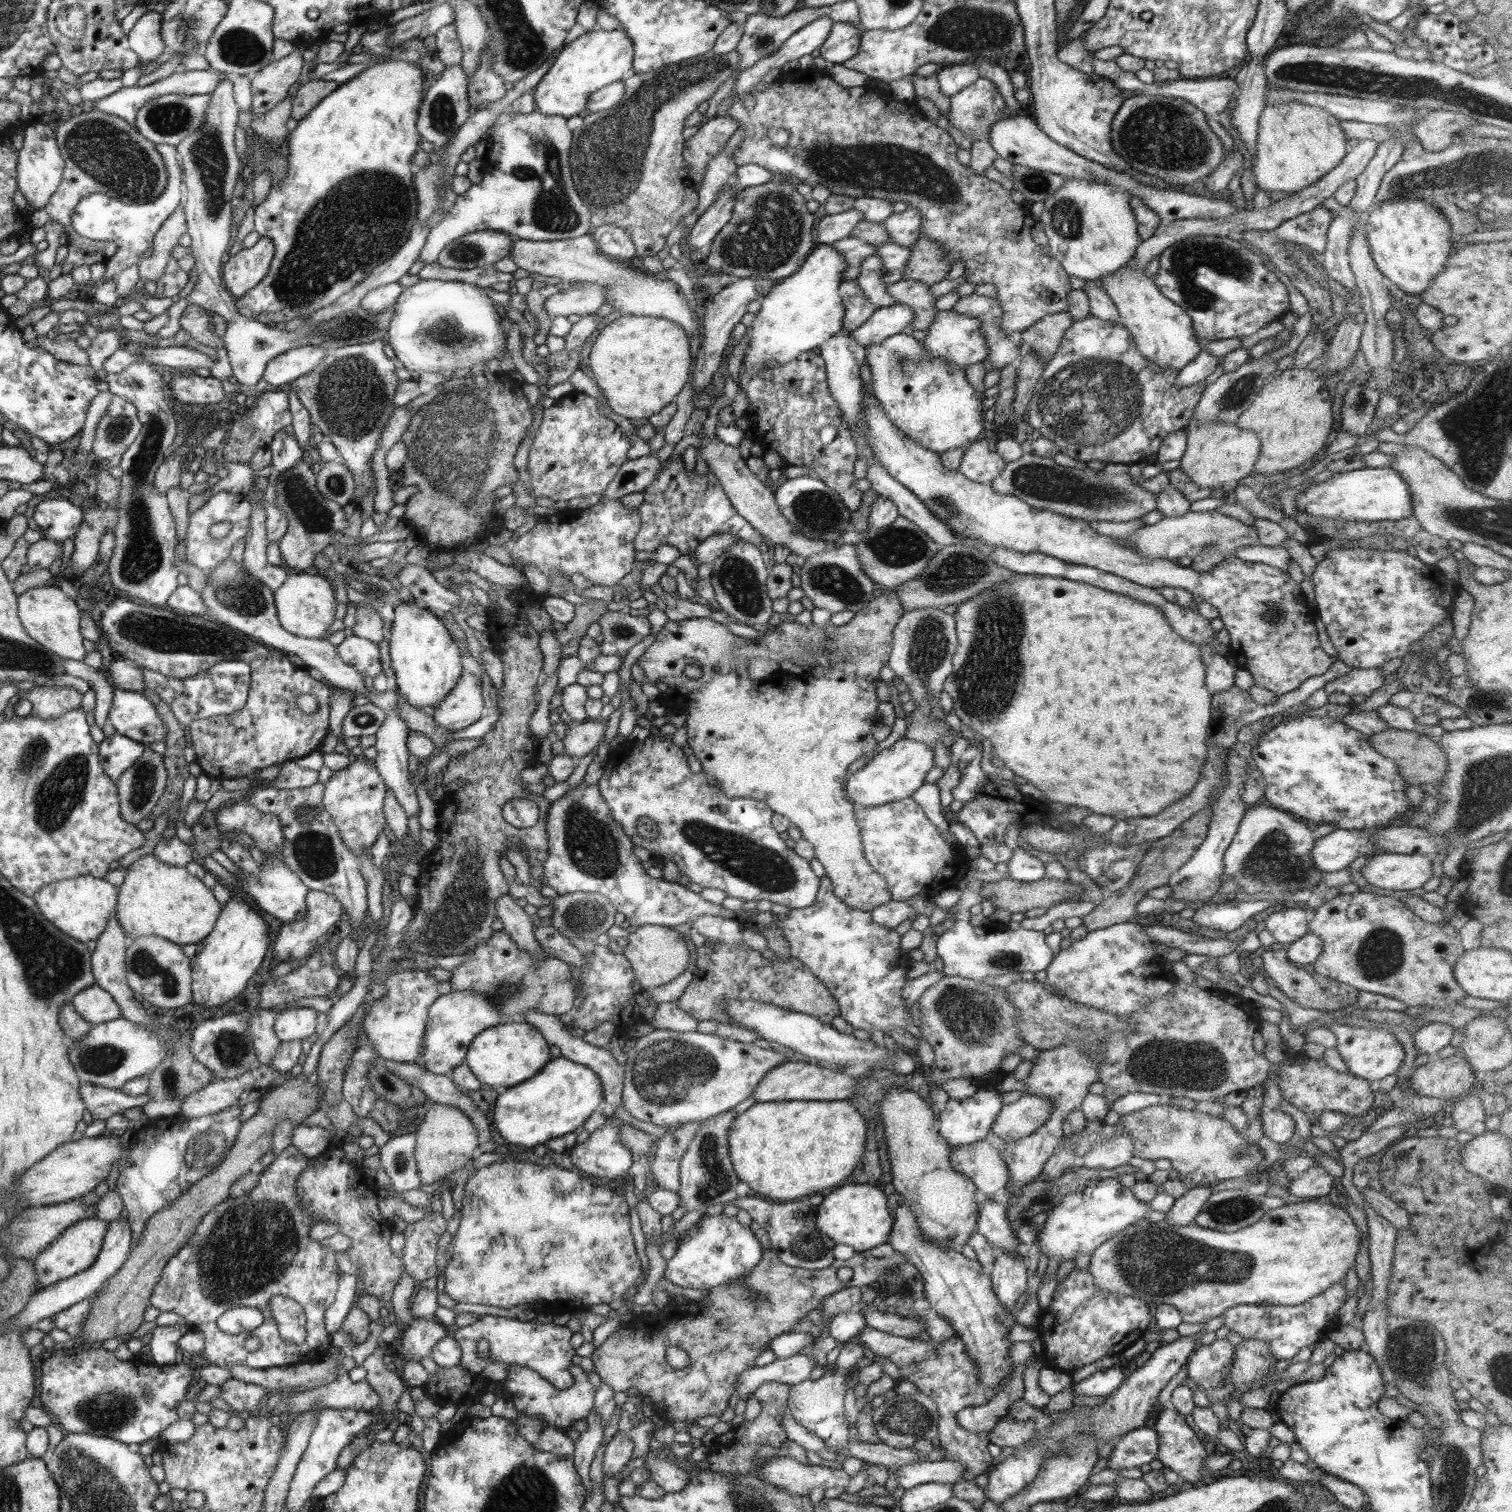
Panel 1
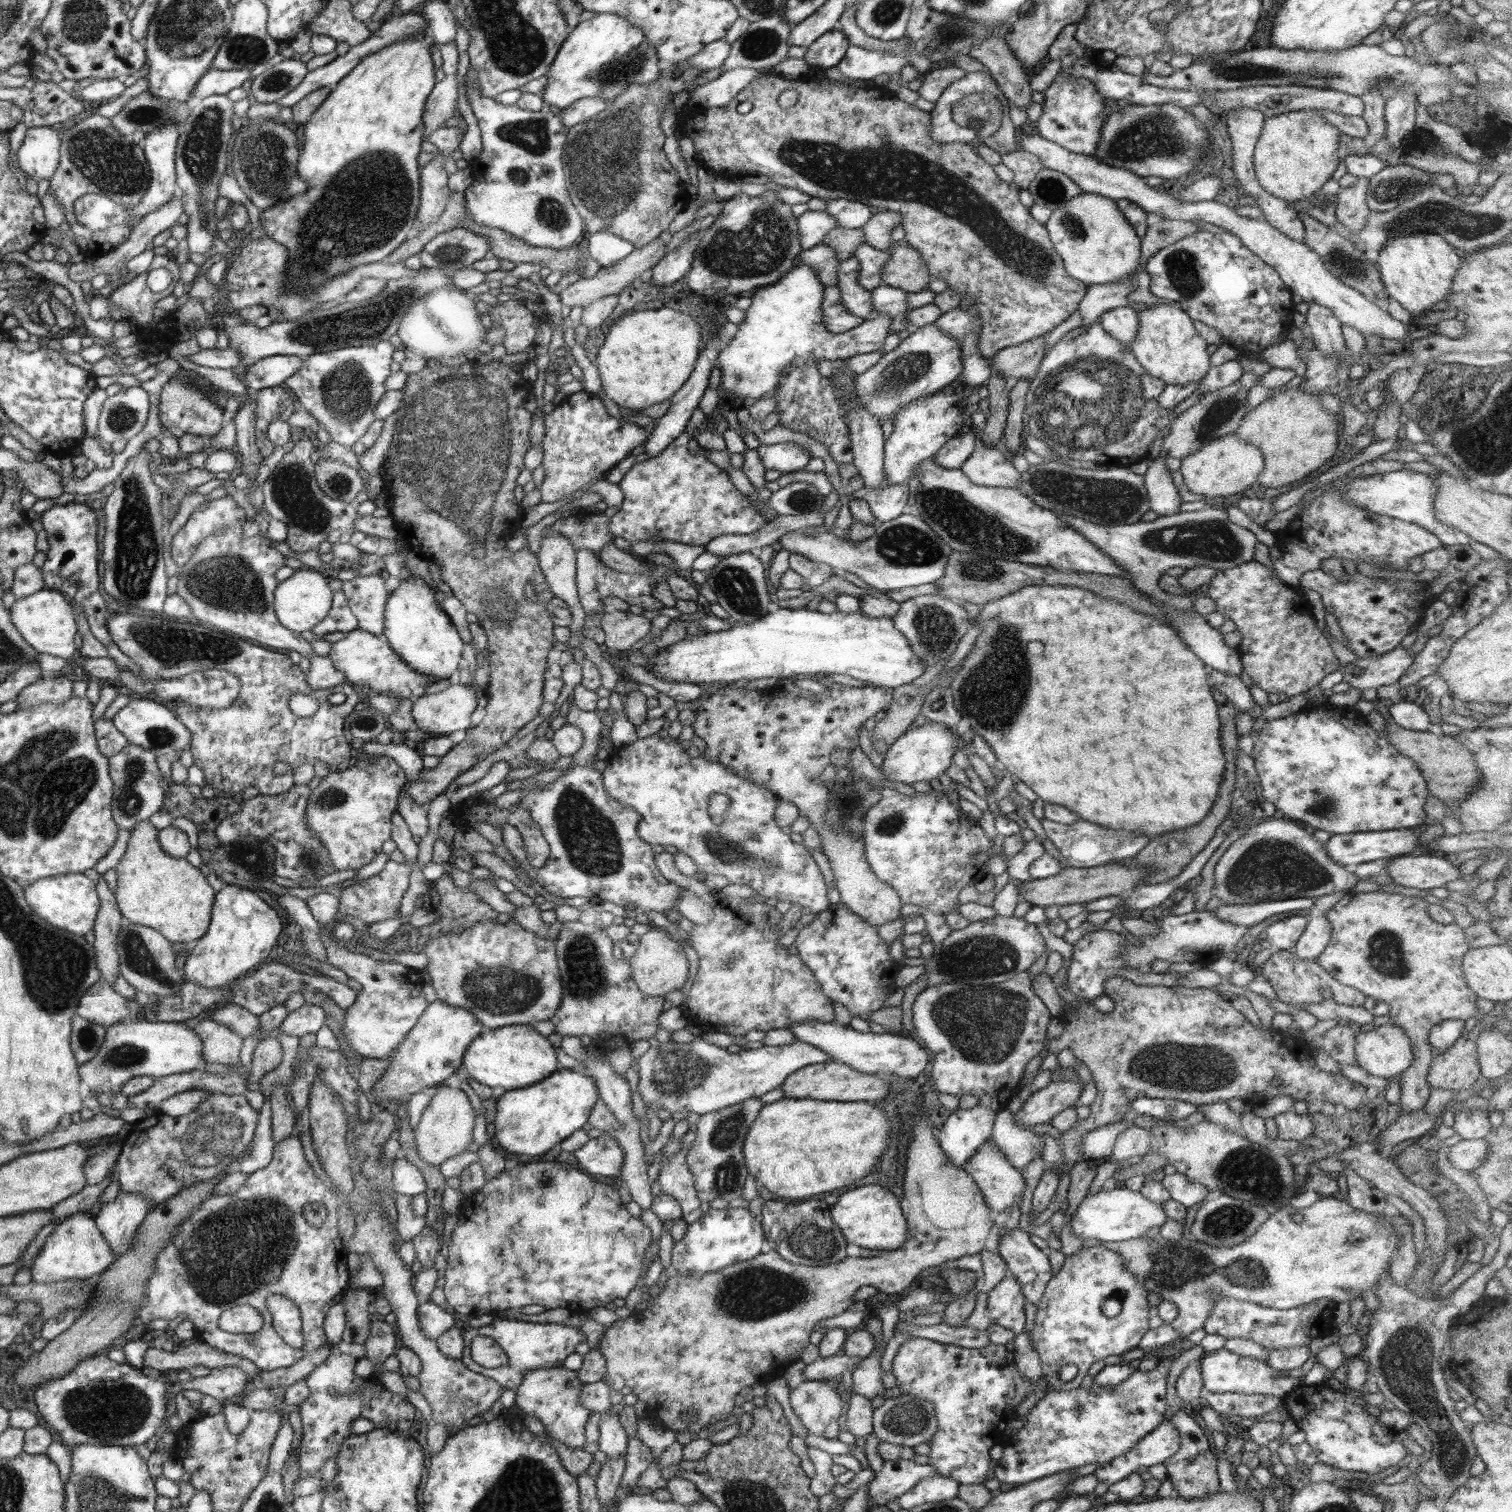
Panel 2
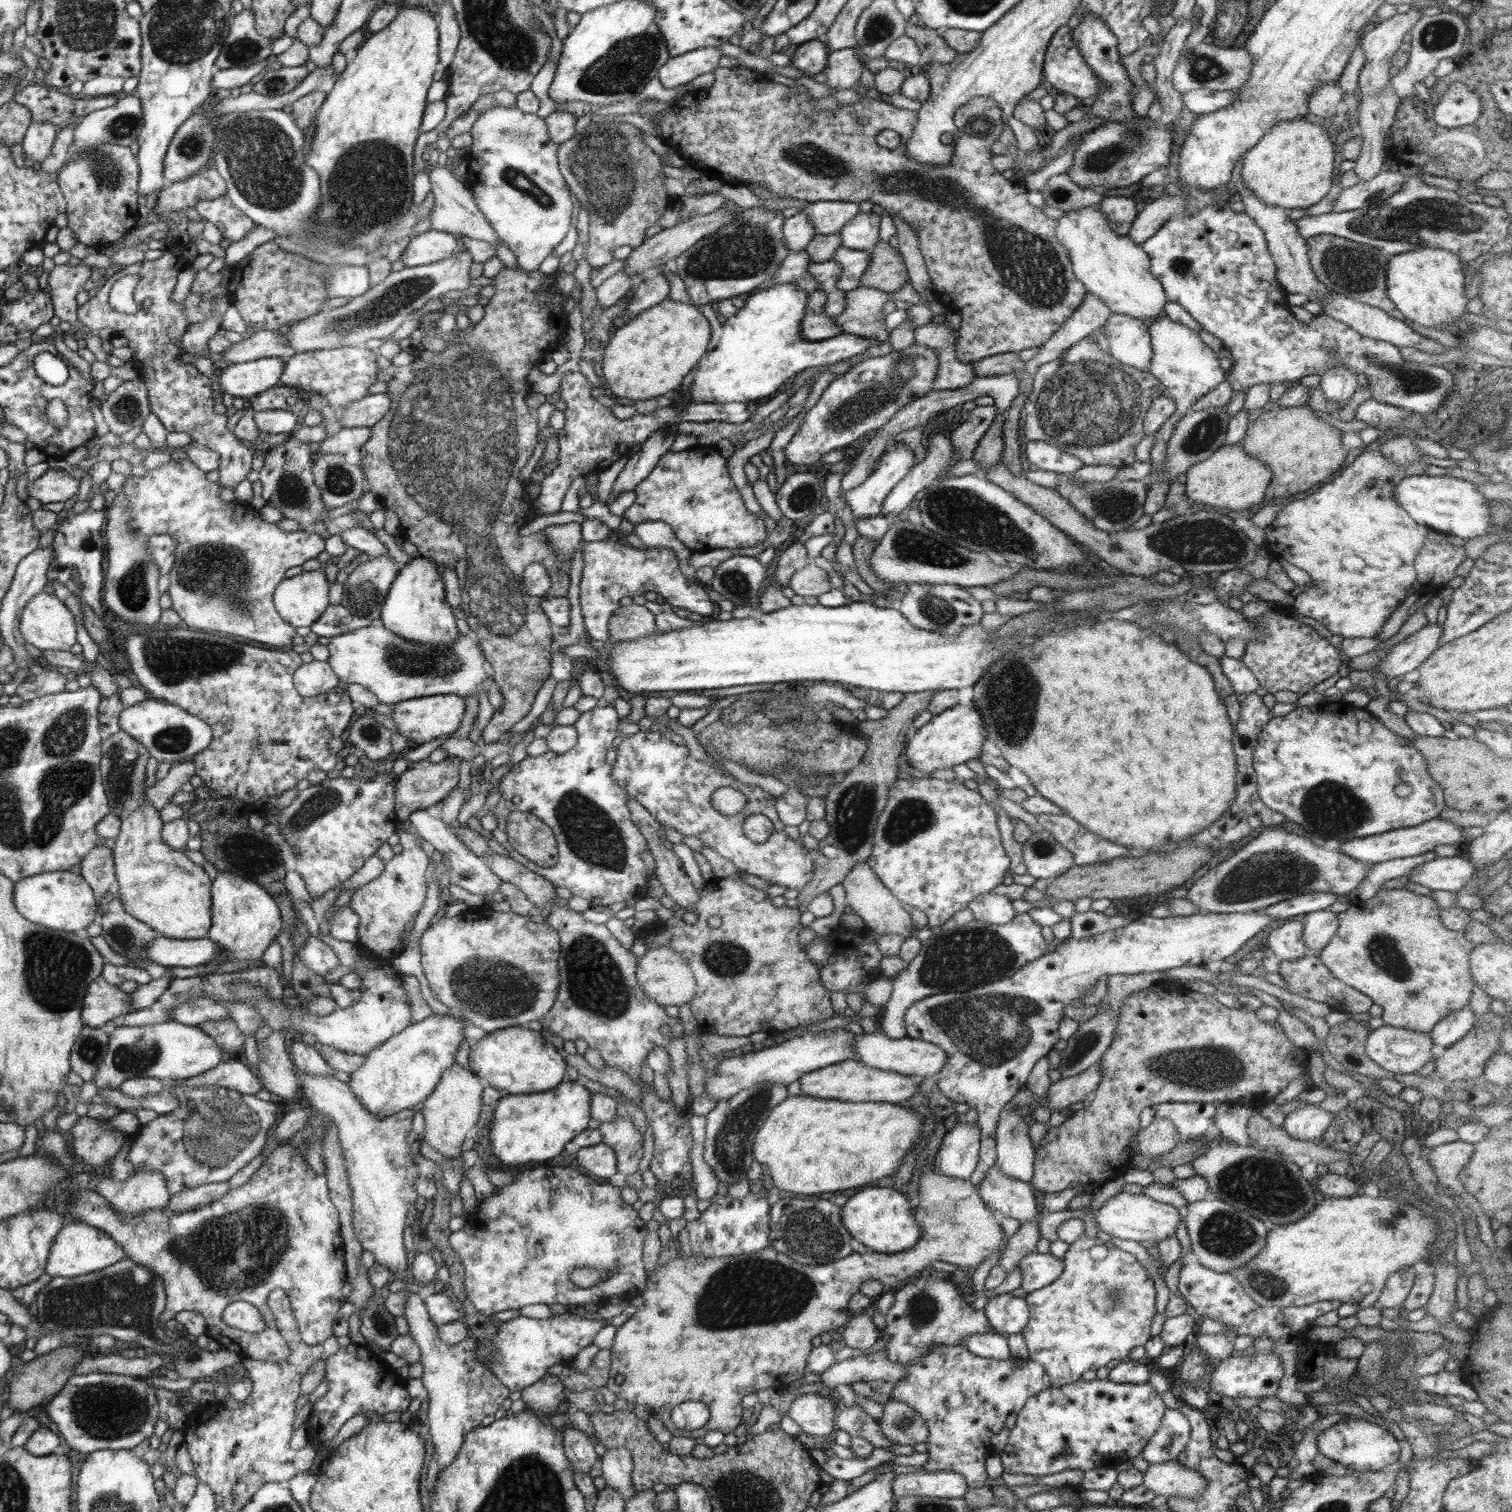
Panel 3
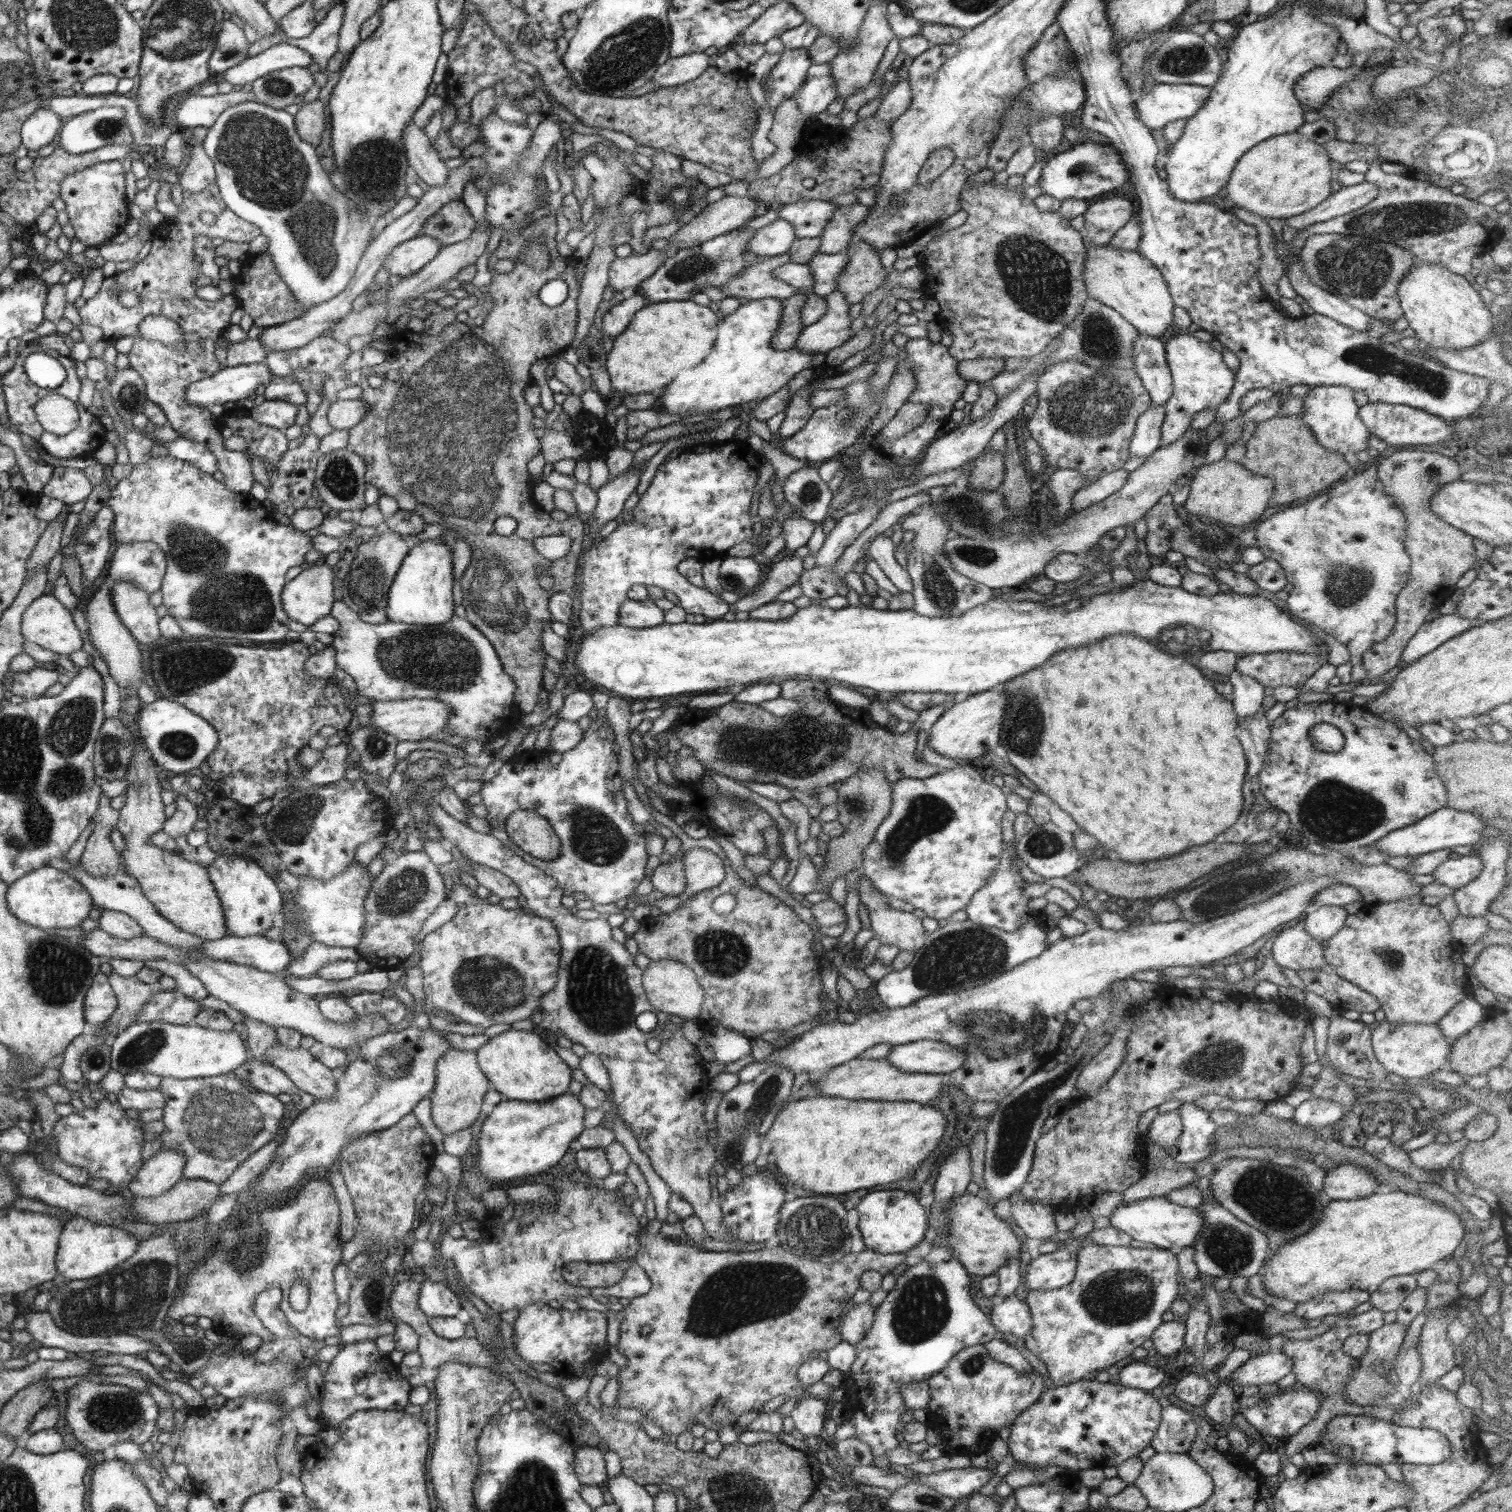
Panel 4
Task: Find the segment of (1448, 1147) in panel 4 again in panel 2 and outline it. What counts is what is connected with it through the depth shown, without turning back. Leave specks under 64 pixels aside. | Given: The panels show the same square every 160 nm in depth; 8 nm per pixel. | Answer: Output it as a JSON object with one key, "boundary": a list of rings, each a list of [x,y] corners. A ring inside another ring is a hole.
{"boundary":[[[1462,1139],[1449,1149],[1448,1158],[1452,1166],[1470,1173],[1485,1161],[1489,1144],[1484,1139]]]}

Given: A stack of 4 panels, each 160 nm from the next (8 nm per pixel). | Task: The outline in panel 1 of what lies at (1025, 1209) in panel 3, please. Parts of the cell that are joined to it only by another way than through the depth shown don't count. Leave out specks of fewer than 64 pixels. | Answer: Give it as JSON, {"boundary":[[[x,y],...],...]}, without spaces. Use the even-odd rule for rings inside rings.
{"boundary":[[[986,1138],[965,1145],[949,1145],[952,1168],[967,1176],[988,1199],[1010,1183],[1009,1168],[999,1150]]]}

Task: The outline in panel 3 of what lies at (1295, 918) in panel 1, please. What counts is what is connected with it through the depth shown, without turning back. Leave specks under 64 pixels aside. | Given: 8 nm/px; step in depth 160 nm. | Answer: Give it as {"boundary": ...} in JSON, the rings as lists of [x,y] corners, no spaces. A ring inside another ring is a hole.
{"boundary":[[[1292,920],[1282,924],[1268,934],[1264,947],[1271,948],[1280,961],[1298,960],[1310,954],[1303,941],[1303,921]]]}

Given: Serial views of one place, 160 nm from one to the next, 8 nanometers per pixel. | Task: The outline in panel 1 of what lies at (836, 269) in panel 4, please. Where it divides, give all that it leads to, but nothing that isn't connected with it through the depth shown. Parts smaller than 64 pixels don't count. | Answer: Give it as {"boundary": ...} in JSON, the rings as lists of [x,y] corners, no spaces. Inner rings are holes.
{"boundary":[[[890,241],[878,246],[874,255],[882,259],[881,263],[884,267],[882,280],[889,285],[900,281],[904,277],[904,268],[906,268],[908,259],[911,257],[911,248]]]}

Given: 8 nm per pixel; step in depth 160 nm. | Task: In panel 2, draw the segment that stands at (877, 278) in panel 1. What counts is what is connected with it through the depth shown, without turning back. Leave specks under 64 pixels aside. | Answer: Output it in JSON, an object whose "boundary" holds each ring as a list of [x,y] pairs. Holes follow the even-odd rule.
{"boundary":[[[856,257],[839,261],[836,267],[837,284],[841,290],[841,301],[846,310],[863,319],[873,319],[877,312],[873,307],[871,290],[866,290],[858,281],[859,260]]]}

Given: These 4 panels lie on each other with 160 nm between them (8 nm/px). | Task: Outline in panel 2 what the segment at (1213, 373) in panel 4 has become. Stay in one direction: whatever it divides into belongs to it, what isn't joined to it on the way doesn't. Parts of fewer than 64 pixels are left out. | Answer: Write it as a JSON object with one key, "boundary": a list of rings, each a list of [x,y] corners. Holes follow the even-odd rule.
{"boundary":[[[1154,304],[1146,305],[1145,310],[1137,312],[1139,323],[1137,335],[1131,342],[1131,351],[1148,372],[1166,384],[1187,385],[1190,381],[1200,381],[1210,368],[1210,354],[1206,351],[1206,341],[1196,332],[1194,319],[1190,318],[1177,304]],[[1149,458],[1149,468],[1143,476],[1144,488],[1148,496],[1149,510],[1160,516],[1179,513],[1183,503],[1174,485],[1172,472],[1167,469],[1166,458]]]}

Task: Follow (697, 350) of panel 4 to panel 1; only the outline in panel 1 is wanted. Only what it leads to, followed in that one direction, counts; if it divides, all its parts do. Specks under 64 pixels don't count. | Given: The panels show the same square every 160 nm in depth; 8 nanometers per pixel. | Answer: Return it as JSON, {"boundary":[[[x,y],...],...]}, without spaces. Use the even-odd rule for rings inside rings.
{"boundary":[[[621,315],[600,329],[588,359],[595,383],[614,414],[641,423],[670,405],[690,378],[687,331],[667,318]]]}

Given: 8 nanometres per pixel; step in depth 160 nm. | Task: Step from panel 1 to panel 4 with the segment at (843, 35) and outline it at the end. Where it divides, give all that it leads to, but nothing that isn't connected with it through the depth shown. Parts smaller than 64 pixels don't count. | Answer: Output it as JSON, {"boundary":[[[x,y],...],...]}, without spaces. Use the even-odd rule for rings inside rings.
{"boundary":[[[806,48],[785,50],[781,54],[780,61],[762,80],[762,87],[768,97],[769,106],[776,108],[780,101],[794,97],[804,84],[810,67],[812,67],[812,60]]]}

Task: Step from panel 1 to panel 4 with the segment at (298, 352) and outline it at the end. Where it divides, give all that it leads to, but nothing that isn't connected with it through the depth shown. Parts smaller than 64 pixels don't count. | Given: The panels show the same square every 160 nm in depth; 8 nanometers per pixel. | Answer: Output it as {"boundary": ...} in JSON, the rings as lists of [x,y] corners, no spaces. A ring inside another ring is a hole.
{"boundary":[[[264,362],[224,367],[216,374],[194,382],[187,389],[187,401],[210,409],[214,404],[242,400],[260,386],[267,385],[272,377]]]}

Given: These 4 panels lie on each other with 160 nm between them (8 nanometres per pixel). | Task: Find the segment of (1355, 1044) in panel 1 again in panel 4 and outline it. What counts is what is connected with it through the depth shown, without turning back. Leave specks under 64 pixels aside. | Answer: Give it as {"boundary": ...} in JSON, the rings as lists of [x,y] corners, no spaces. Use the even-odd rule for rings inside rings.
{"boundary":[[[1383,1022],[1378,1028],[1372,1028],[1372,1048],[1375,1057],[1392,1074],[1404,1078],[1431,1078],[1434,1072],[1449,1066],[1450,1042],[1442,1035],[1437,1024],[1395,1024]]]}

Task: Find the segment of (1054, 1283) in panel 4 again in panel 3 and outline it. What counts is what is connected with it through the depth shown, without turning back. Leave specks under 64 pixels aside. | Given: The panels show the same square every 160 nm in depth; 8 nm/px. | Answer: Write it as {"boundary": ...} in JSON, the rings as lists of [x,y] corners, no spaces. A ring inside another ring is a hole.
{"boundary":[[[1038,1251],[1027,1254],[1017,1266],[1022,1273],[1022,1290],[1032,1292],[1052,1284],[1062,1274],[1062,1258]]]}

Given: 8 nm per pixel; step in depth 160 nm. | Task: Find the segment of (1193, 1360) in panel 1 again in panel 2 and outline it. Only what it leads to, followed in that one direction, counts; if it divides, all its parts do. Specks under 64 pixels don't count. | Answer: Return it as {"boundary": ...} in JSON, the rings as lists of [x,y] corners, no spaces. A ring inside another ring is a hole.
{"boundary":[[[1226,1348],[1204,1353],[1200,1361],[1203,1388],[1210,1392],[1263,1394],[1282,1398],[1300,1384],[1298,1378],[1283,1374],[1283,1371],[1270,1367],[1267,1362],[1234,1354]]]}

